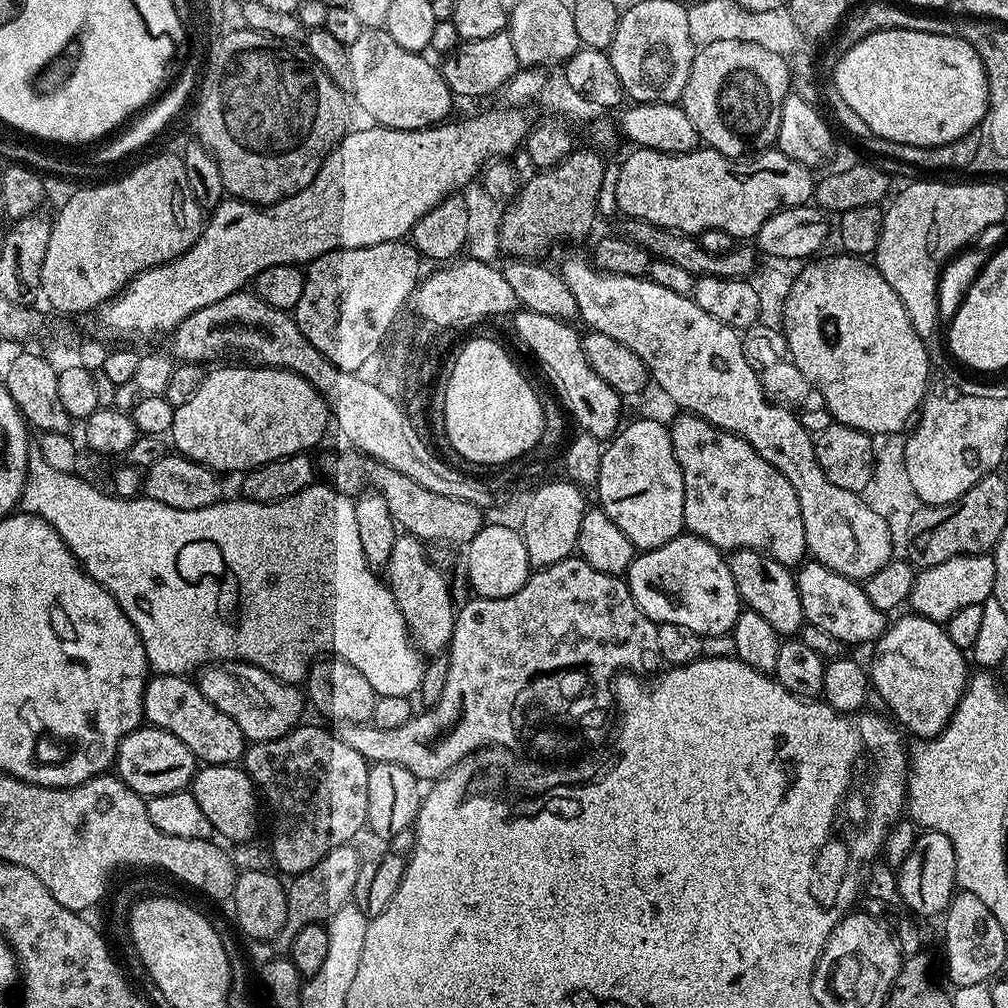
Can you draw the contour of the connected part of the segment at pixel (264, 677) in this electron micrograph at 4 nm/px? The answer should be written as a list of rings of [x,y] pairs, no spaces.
[[[213,662],[199,669],[198,687],[200,693],[222,714],[230,714],[238,722],[245,741],[277,740],[291,732],[301,723],[300,715],[306,708],[306,696],[297,685],[284,684],[266,670],[253,664],[239,662]]]

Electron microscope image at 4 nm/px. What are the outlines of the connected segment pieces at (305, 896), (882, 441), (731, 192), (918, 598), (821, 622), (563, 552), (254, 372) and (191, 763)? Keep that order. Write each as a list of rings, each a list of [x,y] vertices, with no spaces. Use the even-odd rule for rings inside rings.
[[[351,843],[338,846],[334,850],[330,850],[330,854],[326,854],[326,858],[322,858],[322,862],[314,862],[314,866],[310,866],[310,870],[306,870],[304,873],[302,873],[301,876],[291,877],[290,883],[287,885],[288,917],[286,918],[286,922],[284,923],[284,928],[280,931],[278,937],[279,943],[284,943],[284,946],[291,945],[294,934],[298,934],[298,930],[302,930],[302,926],[306,926],[307,924],[324,924],[334,914],[338,914],[338,910],[342,910],[342,906],[353,903],[352,895],[354,894],[354,882],[358,882],[358,870],[360,869],[360,865],[362,863],[362,855],[360,856],[360,852],[358,849],[352,847],[353,845]]]
[[[887,432],[886,434],[871,435],[871,437],[875,466],[872,467],[870,481],[866,482],[860,496],[866,502],[866,506],[870,507],[870,510],[887,520],[893,547],[902,548],[908,543],[909,528],[914,520],[914,514],[922,506],[906,471],[906,438],[903,433],[898,432]]]
[[[707,146],[682,154],[636,148],[625,158],[624,165],[619,165],[616,206],[625,212],[625,217],[645,220],[659,228],[675,228],[689,234],[717,228],[733,238],[752,238],[762,222],[781,208],[796,208],[813,199],[812,175],[804,165],[779,150],[733,158]]]
[[[991,555],[955,556],[938,566],[921,568],[917,571],[916,581],[908,595],[908,604],[917,616],[946,622],[966,606],[984,604],[992,596],[993,590],[994,562]]]
[[[804,562],[795,573],[798,598],[802,598],[802,610],[809,625],[825,631],[841,645],[868,644],[880,639],[888,627],[889,617],[870,598],[866,598],[863,587],[857,581],[847,580],[842,574],[831,572],[824,564]]]
[[[561,478],[558,482],[547,481],[527,497],[527,500],[529,500],[528,505],[524,508],[524,528],[522,527],[522,535],[526,542],[528,562],[533,569],[545,568],[554,562],[562,562],[569,559],[576,552],[578,526],[582,526],[582,518],[586,511],[586,503],[584,504],[583,495],[585,496],[585,493],[579,485]]]
[[[251,366],[252,368],[220,368],[217,372],[209,371],[205,375],[202,386],[198,386],[198,390],[194,393],[194,398],[190,398],[190,402],[185,402],[182,406],[178,406],[173,414],[173,424],[170,431],[170,439],[179,455],[185,456],[188,460],[193,460],[199,464],[205,464],[207,468],[213,468],[218,474],[224,472],[240,472],[239,474],[247,474],[254,468],[261,468],[266,462],[274,462],[278,458],[286,458],[293,456],[299,452],[307,453],[308,448],[312,448],[324,436],[324,431],[330,428],[330,411],[327,402],[324,400],[322,393],[315,388],[306,378],[300,377],[294,372],[290,372],[285,368],[269,368],[263,366]]]
[[[151,726],[135,728],[122,737],[114,761],[115,775],[126,782],[130,790],[145,798],[185,791],[191,785],[197,767],[196,755],[188,749],[186,742],[174,738],[174,734],[166,730]]]

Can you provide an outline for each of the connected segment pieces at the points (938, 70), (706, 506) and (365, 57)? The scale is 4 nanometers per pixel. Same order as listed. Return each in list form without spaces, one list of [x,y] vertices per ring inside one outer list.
[[[916,27],[882,30],[862,38],[840,54],[836,73],[832,76],[836,83],[834,92],[854,110],[854,114],[858,114],[858,118],[862,118],[862,122],[866,122],[866,126],[870,126],[873,136],[902,143],[912,150],[936,147],[975,133],[987,112],[988,86],[983,62],[973,46],[958,35],[926,33]]]
[[[680,414],[676,421],[671,421],[670,431],[674,458],[678,458],[684,479],[684,527],[691,535],[721,550],[749,548],[755,552],[764,552],[789,566],[799,565],[805,559],[806,538],[798,494],[794,494],[794,486],[790,486],[782,473],[766,462],[766,458],[762,458],[754,446],[695,414]]]
[[[365,28],[364,32],[362,34],[358,34],[358,39],[354,41],[354,43],[347,45],[347,50],[348,50],[348,57],[350,58],[350,78],[352,79],[351,85],[350,85],[350,92],[351,95],[354,97],[356,95],[356,100],[358,103],[360,103],[360,108],[362,111],[365,112],[366,115],[369,116],[370,119],[369,121],[375,122],[379,127],[381,128],[397,128],[398,130],[418,130],[419,128],[435,128],[437,124],[443,124],[445,121],[449,119],[453,115],[452,112],[452,103],[454,103],[454,97],[452,95],[452,91],[450,90],[450,86],[448,85],[447,82],[444,80],[444,76],[442,73],[440,73],[439,67],[434,63],[433,65],[431,64],[430,61],[427,60],[427,55],[421,54],[419,52],[407,52],[406,50],[402,50],[402,46],[398,46],[398,42],[394,42],[394,38],[390,38],[390,34],[388,32],[385,32],[383,28]]]

